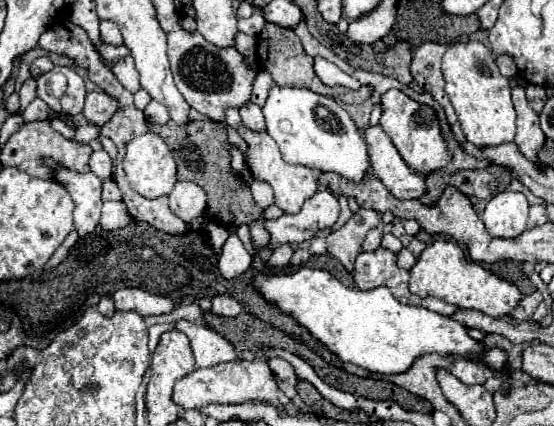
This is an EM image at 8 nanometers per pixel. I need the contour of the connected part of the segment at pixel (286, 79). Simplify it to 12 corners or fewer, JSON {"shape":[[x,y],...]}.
{"shape":[[264,24],[256,56],[278,86],[360,104],[360,92],[326,86],[294,30]]}

